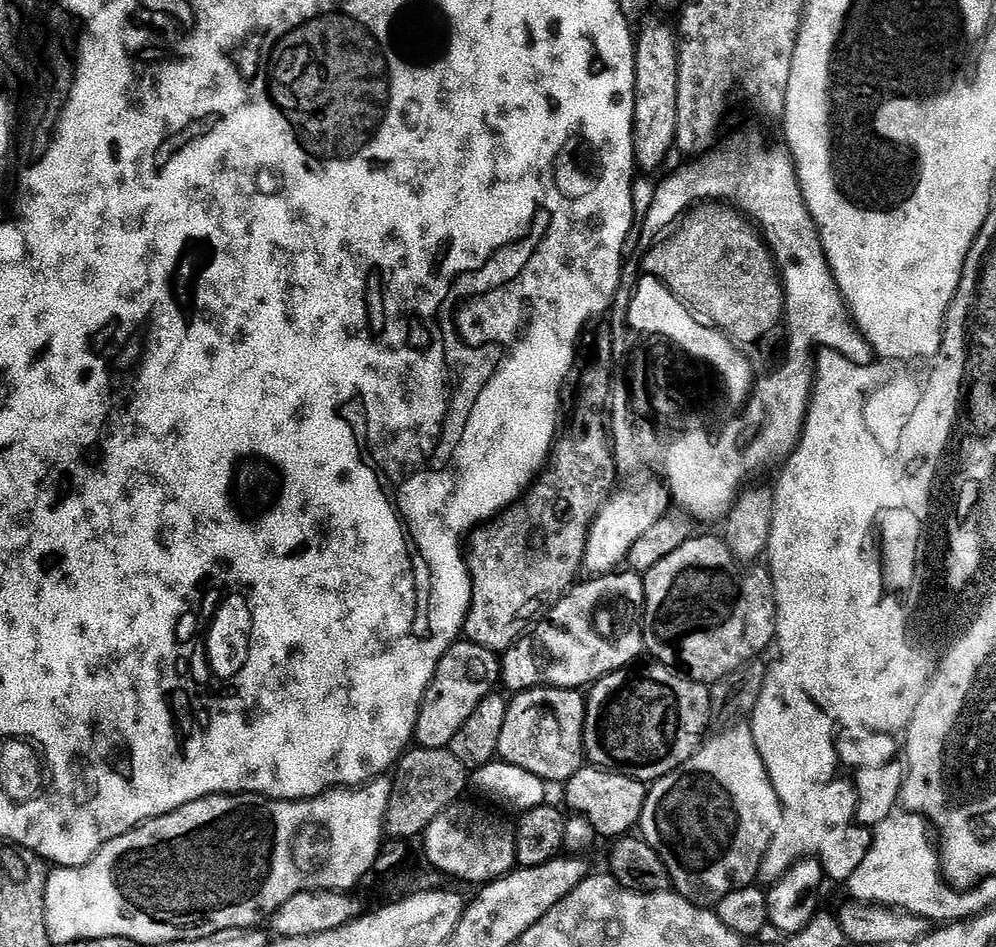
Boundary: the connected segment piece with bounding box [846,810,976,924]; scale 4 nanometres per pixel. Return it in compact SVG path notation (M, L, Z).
M900 810L888 816L880 824L875 825L869 852L860 867L854 871L854 874L846 883L846 889L856 900L854 902L864 906L894 909L912 916L918 916L929 922L938 920L940 924L971 919L976 912L974 900L970 897L970 894L961 894L945 880L939 851L933 839L931 842L930 836L932 838L928 822L915 812Z

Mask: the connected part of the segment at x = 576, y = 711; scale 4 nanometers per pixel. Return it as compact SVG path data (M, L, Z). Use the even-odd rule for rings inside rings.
M525 690L513 695L497 742L499 759L525 768L533 777L568 782L586 760L585 697L576 690Z

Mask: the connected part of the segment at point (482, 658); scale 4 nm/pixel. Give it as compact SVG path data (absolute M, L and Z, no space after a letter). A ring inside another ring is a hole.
M454 646L439 660L432 686L424 695L414 729L419 747L432 751L447 749L473 710L493 691L492 683L499 681L501 663L497 653L477 646L460 647Z

